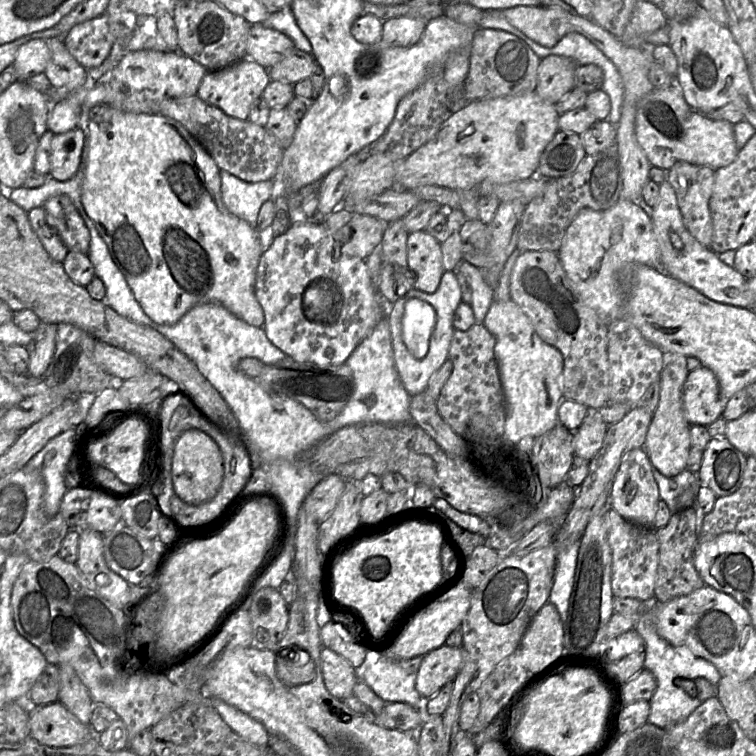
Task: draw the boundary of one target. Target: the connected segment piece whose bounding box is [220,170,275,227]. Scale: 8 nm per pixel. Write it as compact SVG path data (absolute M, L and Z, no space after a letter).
M220 170L221 197L224 206L235 216L256 227L262 204L275 196L273 180L246 182Z

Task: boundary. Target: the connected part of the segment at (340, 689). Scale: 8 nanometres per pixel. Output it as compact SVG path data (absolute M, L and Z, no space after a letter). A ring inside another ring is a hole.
M325 647L321 651L321 662L324 684L329 693L339 700L353 695L359 671L342 656Z

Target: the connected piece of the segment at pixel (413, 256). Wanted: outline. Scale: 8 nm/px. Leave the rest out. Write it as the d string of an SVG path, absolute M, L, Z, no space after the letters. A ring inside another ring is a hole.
M425 230L409 233L407 267L414 275L414 289L432 294L444 273L441 244Z

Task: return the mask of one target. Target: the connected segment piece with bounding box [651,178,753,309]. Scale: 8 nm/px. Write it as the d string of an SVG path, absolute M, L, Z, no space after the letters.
M668 179L659 186L659 200L653 207L651 220L660 249L660 269L713 301L752 309L753 294L749 289L748 279L734 267L724 264L717 253L702 245L690 234L684 225L675 191Z

